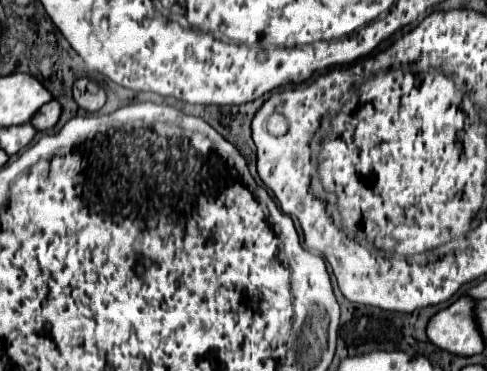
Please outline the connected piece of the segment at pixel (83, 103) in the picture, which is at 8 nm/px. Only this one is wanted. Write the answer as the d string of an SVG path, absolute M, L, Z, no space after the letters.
M78 78L74 82L74 100L78 102L80 108L84 108L88 112L96 112L104 106L106 92L92 78Z

